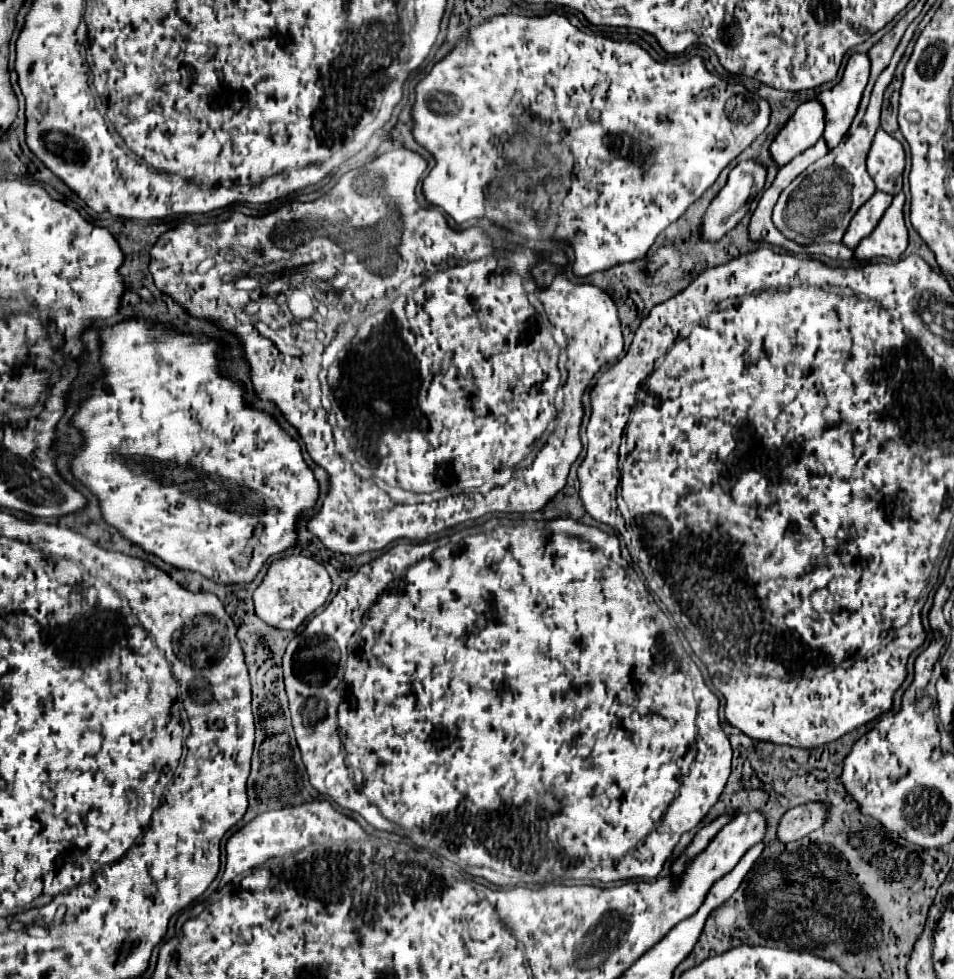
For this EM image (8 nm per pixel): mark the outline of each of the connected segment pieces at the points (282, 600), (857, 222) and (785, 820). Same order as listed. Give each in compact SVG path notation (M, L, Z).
M301 555L279 557L279 559L271 561L263 583L253 593L255 613L263 623L267 623L271 627L293 631L311 613L315 613L315 609L319 609L327 601L329 593L331 593L331 577L321 563L301 557Z
M873 193L873 197L855 213L855 217L851 219L845 235L843 235L843 245L855 249L859 245L861 239L865 239L873 229L875 225L879 223L879 219L883 217L885 209L889 207L889 201L893 197L889 197L887 193Z
M803 803L799 807L793 807L785 811L779 821L777 841L791 843L801 837L807 837L813 829L821 827L821 821L825 821L825 805Z

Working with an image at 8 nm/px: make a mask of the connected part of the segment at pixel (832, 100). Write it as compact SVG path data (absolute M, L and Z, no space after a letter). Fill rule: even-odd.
M855 53L849 57L841 81L817 95L817 101L823 105L825 111L823 139L827 143L827 149L837 147L839 141L849 131L867 79L869 79L869 57L865 57L865 53Z

